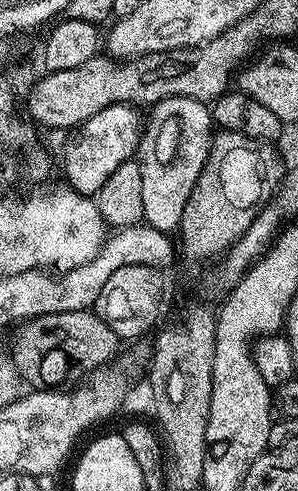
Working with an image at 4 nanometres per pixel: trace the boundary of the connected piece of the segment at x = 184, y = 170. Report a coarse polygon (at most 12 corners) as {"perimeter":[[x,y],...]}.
{"perimeter":[[153,103],[136,153],[144,222],[181,227],[210,155],[210,106]]}

